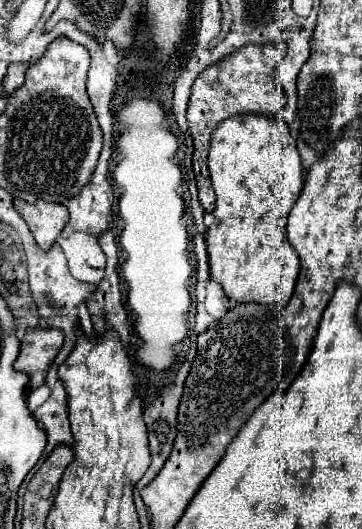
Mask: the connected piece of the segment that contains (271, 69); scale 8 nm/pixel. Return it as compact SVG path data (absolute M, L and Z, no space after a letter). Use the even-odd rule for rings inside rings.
M245 45L239 51L223 57L219 63L203 69L191 87L191 97L187 105L187 123L189 133L193 137L195 153L193 153L193 171L199 187L199 203L205 211L215 209L215 193L211 189L209 171L207 171L207 153L215 127L231 117L241 113L269 113L277 115L285 105L285 91L275 81L277 65L281 63L285 49L281 45Z

